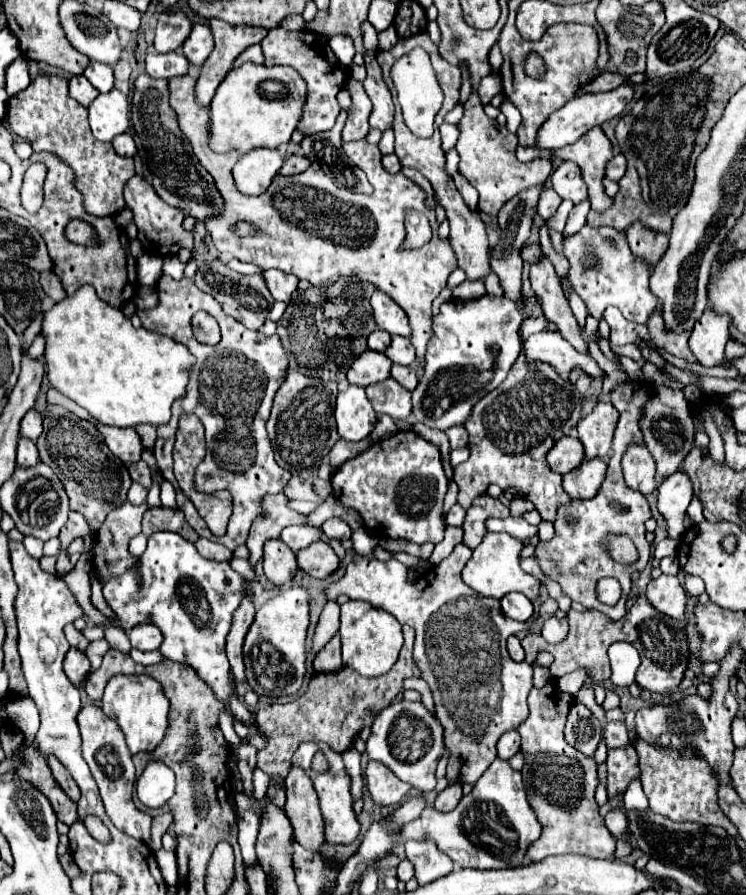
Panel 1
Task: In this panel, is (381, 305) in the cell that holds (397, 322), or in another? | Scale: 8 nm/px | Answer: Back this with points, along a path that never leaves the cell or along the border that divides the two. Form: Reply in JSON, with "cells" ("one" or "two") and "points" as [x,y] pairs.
{"cells":"one","points":[[384,318]]}

